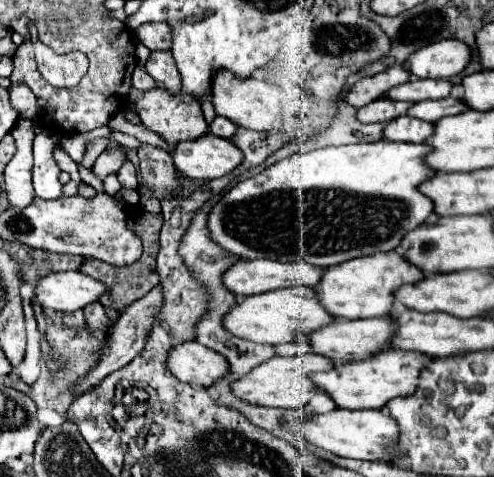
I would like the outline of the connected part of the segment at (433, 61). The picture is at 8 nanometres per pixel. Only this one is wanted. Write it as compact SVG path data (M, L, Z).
M461 40L427 44L407 58L407 68L417 78L451 78L467 68L471 48Z

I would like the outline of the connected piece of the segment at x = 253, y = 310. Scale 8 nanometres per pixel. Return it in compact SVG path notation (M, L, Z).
M291 286L257 296L247 296L237 302L225 316L225 328L231 334L271 346L287 342L305 344L305 334L309 334L309 330L317 330L317 326L325 326L325 322L333 322L333 314L329 314L321 306L321 302L317 302L317 294L309 286Z

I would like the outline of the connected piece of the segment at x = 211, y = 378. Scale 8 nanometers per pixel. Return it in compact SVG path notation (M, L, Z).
M185 342L171 350L167 366L173 376L191 386L209 388L229 374L229 364L221 354L201 346L199 342Z

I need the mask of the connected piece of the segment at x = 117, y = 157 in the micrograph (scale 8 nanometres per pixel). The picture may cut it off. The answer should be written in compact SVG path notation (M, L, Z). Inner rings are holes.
M119 146L119 148L107 148L107 150L97 158L97 162L95 162L95 166L93 166L95 176L99 176L99 178L103 180L107 174L119 172L119 168L121 168L123 162L125 162L125 158L127 158L127 150L125 150L123 146Z

